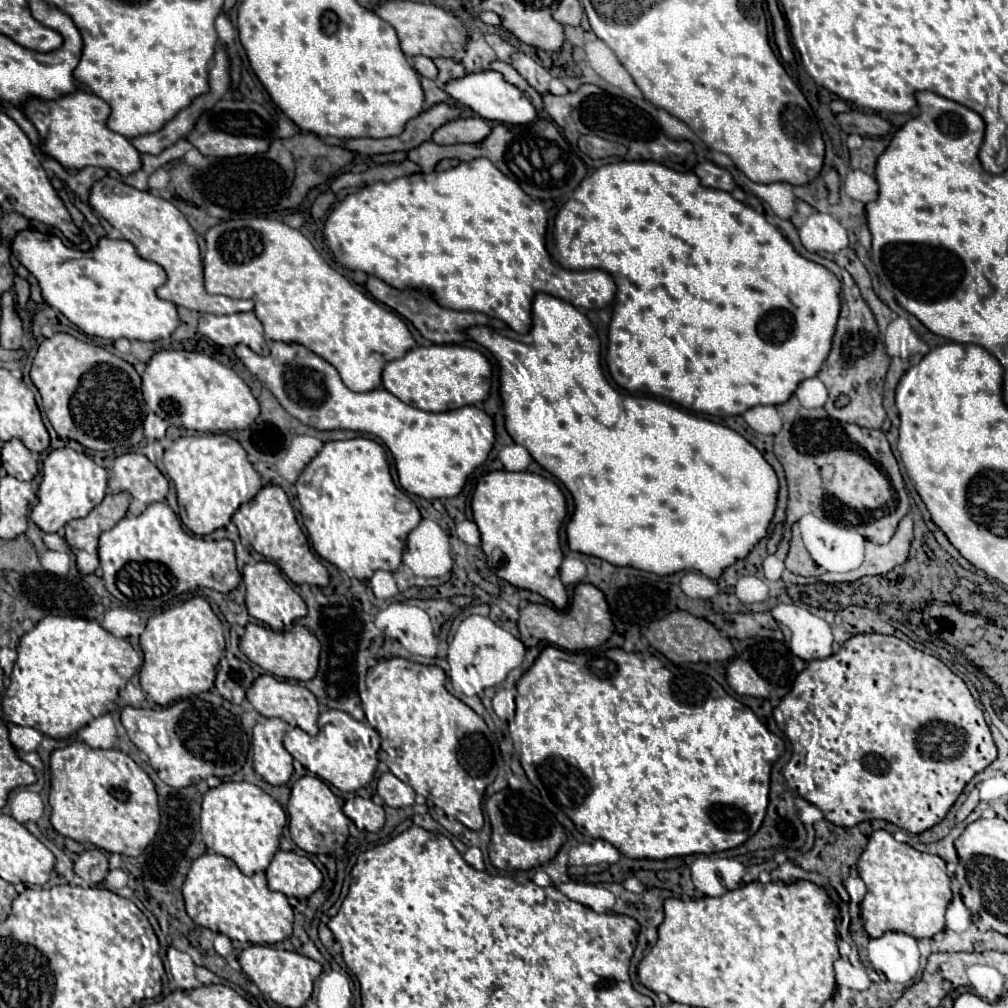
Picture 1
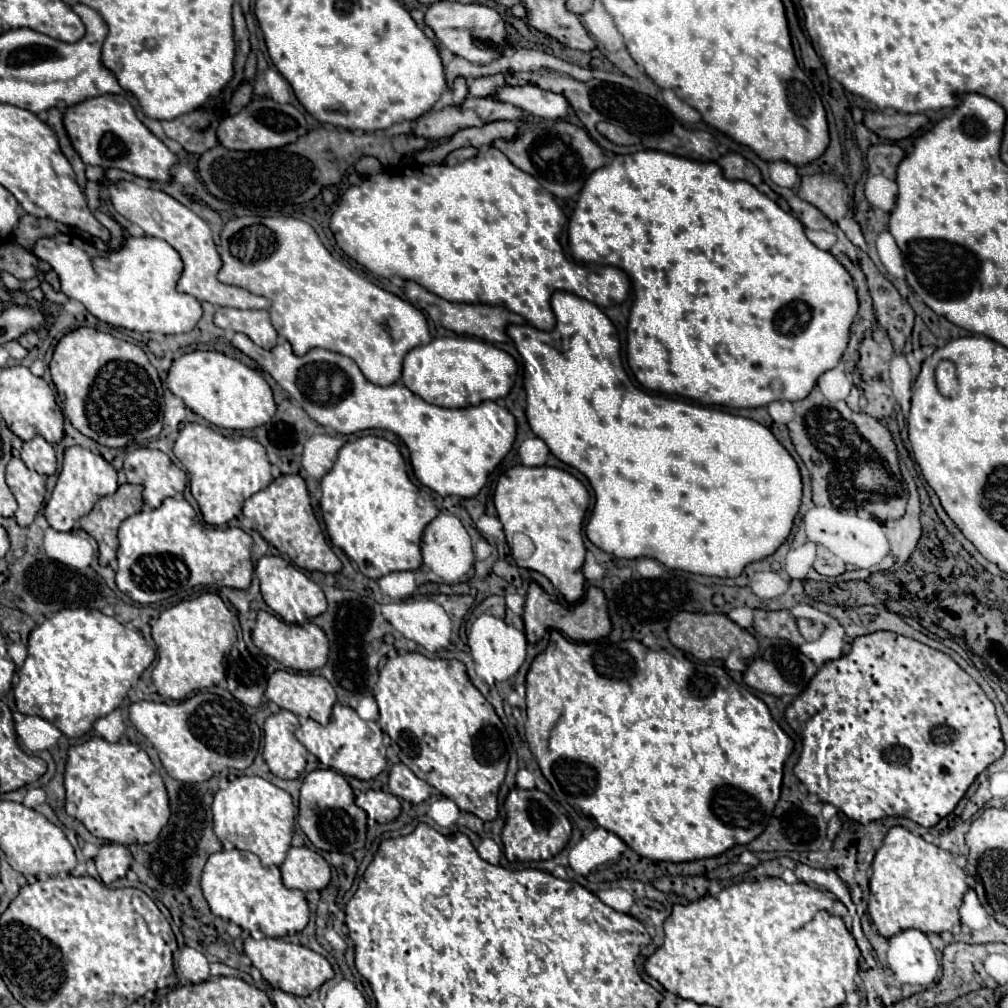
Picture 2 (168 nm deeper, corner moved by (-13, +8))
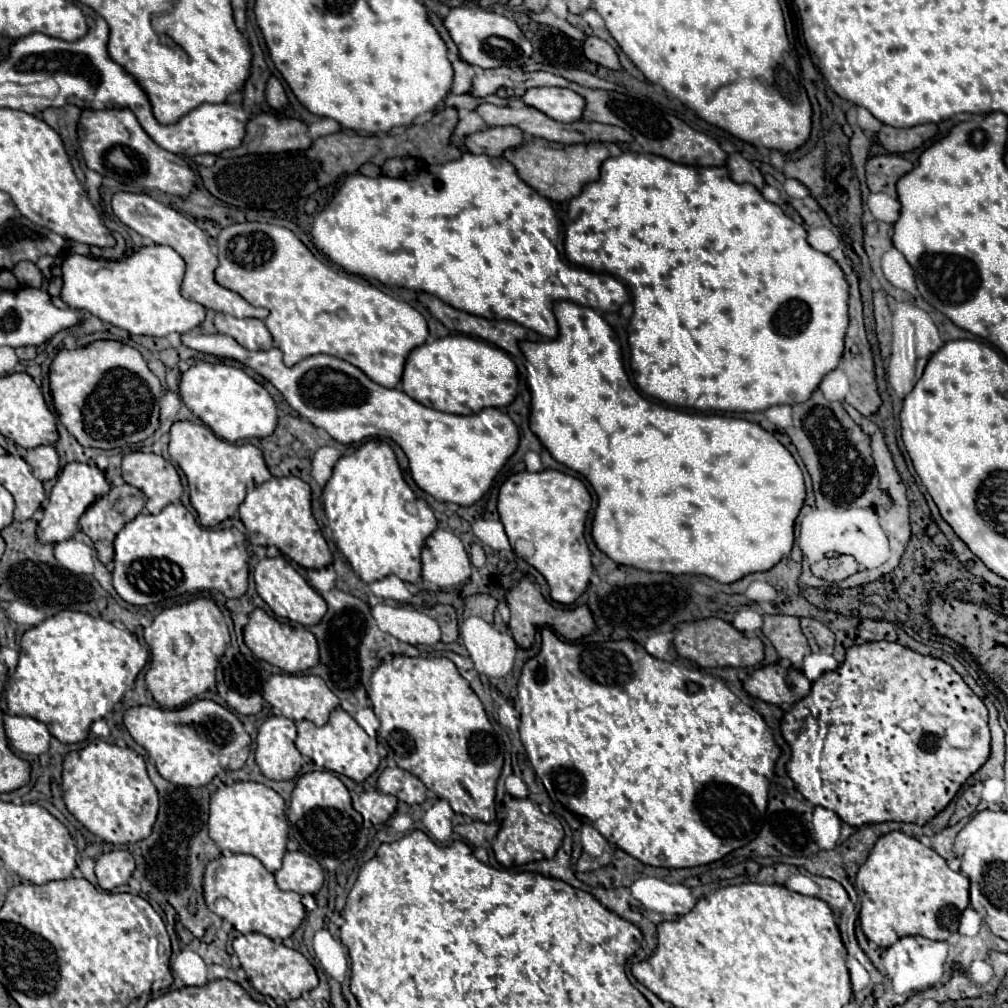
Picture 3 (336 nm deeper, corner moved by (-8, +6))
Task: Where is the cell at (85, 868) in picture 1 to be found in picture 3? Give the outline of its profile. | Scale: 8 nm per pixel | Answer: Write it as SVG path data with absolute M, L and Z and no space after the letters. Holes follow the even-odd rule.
M111 850L97 858L95 874L103 890L113 890L127 884L135 870L135 860L127 850Z

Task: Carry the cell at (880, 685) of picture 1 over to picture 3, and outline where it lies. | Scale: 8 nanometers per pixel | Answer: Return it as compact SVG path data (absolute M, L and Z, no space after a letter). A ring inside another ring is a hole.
M885 640L883 642L867 642L867 644L861 644L861 646L851 646L847 650L845 662L837 670L825 672L819 680L815 680L813 686L811 686L809 696L799 700L783 716L781 732L783 732L785 742L791 748L791 760L787 762L787 774L795 782L797 790L813 806L823 806L827 810L833 810L849 826L877 824L877 822L889 822L889 820L913 822L913 824L923 826L927 820L937 816L953 800L953 796L959 792L961 784L987 762L989 752L991 752L991 748L989 748L991 738L989 738L989 726L987 726L987 708L981 702L981 698L977 698L973 694L973 690L963 682L963 678L949 664L945 664L943 660L923 656L919 652L913 652L913 650L901 646L901 644L885 642Z

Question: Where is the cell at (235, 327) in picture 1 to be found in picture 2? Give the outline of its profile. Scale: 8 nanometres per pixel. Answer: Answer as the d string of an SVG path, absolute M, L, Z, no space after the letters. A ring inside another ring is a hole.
M218 308L214 314L214 324L218 328L230 328L250 336L250 340L262 348L274 348L278 334L270 324L266 310L238 310L238 308Z

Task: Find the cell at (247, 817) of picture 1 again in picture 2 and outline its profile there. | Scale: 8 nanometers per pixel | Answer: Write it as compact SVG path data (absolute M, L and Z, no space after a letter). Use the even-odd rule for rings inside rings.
M240 776L226 790L216 792L212 804L212 814L214 834L222 842L228 840L234 848L256 854L262 860L262 866L280 866L284 862L286 852L290 848L294 816L296 816L296 806L292 802L292 796L286 790L270 784L268 780L264 780L260 776Z

